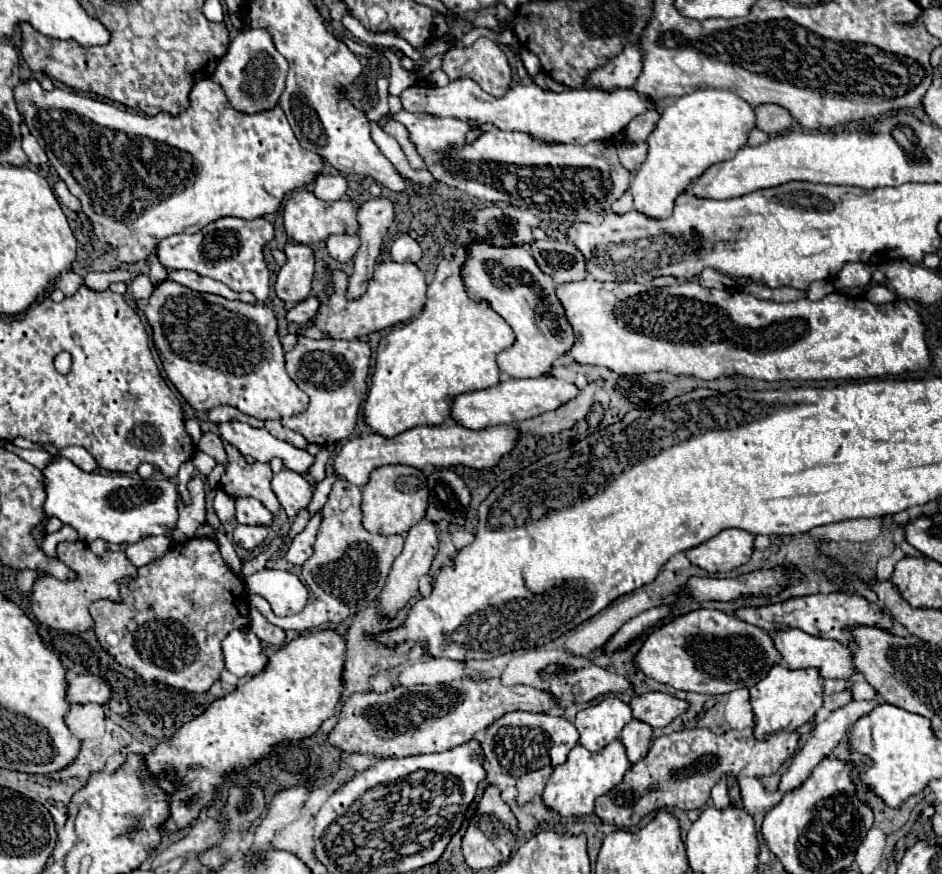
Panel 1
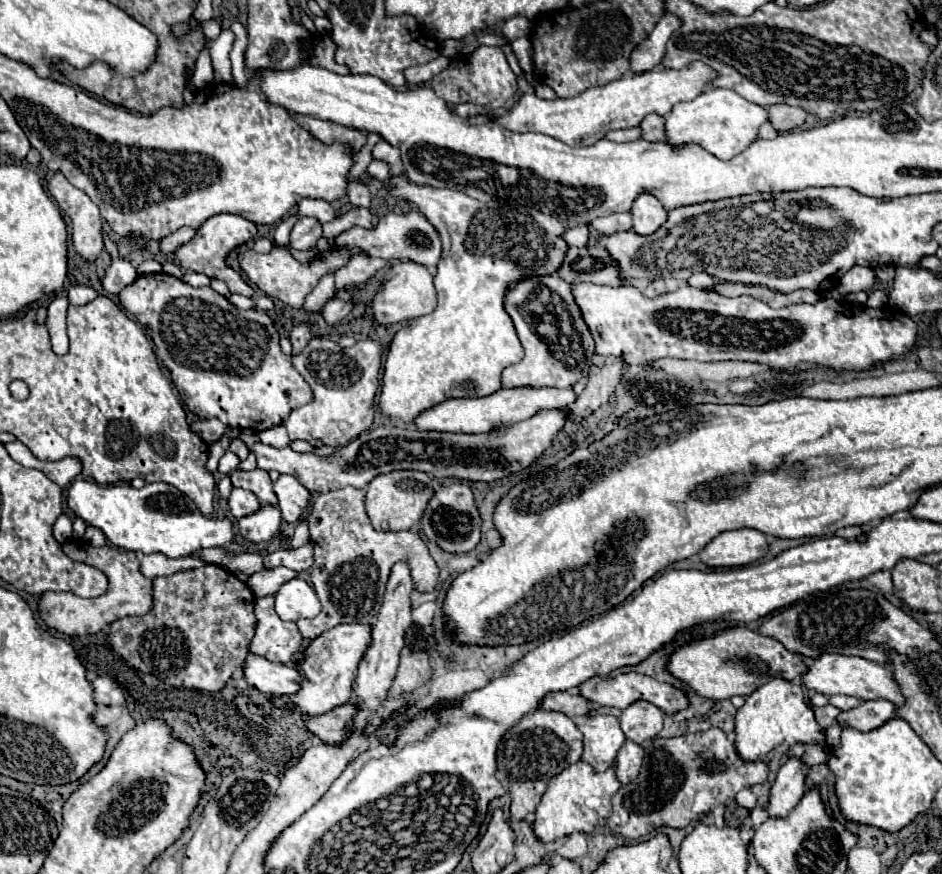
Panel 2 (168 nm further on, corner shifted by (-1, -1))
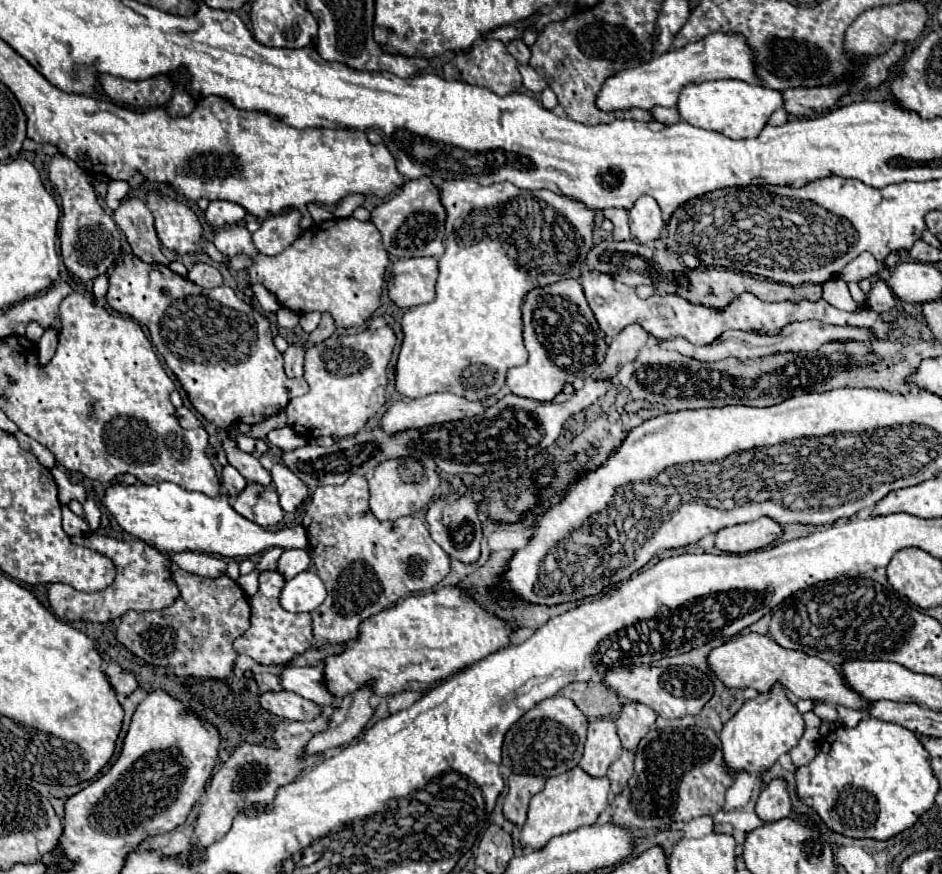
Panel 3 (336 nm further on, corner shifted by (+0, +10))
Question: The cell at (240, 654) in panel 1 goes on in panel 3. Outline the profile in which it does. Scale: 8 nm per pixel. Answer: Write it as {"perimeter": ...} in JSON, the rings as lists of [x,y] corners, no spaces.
{"perimeter":[[[321,665],[315,667],[285,667],[281,687],[293,691],[321,707],[333,707],[335,697],[329,693]]]}

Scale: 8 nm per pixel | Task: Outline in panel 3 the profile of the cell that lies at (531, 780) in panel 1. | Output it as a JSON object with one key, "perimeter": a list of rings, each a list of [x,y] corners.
{"perimeter":[[[511,775],[509,777],[509,791],[503,801],[503,815],[507,821],[521,827],[527,817],[529,801],[535,793],[539,793],[545,785],[543,777],[533,775]]]}

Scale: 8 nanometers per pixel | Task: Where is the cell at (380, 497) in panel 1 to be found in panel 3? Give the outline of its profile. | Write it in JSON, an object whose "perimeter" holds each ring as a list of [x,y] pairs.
{"perimeter":[[[397,457],[383,461],[369,477],[369,507],[379,521],[395,521],[399,517],[421,511],[435,495],[439,487],[439,475],[433,469],[423,467],[421,461],[413,457]]]}

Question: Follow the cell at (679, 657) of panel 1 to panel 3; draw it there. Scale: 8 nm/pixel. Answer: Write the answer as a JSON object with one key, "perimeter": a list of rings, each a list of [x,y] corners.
{"perimeter":[[[747,633],[735,639],[729,639],[725,645],[717,647],[709,655],[709,665],[717,673],[717,677],[727,685],[727,687],[753,687],[761,693],[767,693],[773,689],[775,683],[781,683],[785,691],[793,693],[799,699],[811,699],[811,701],[821,701],[829,705],[843,705],[855,711],[867,711],[871,703],[863,699],[857,691],[849,687],[841,671],[823,659],[805,655],[803,651],[791,651],[785,649],[769,635],[759,635],[759,633]]]}

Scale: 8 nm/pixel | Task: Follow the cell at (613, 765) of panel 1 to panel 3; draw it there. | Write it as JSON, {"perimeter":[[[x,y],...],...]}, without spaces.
{"perimeter":[[[581,767],[569,769],[565,775],[547,779],[545,789],[531,799],[527,821],[521,827],[519,841],[523,847],[531,847],[539,851],[549,843],[549,839],[575,831],[577,827],[595,823],[599,815],[607,809],[607,805],[609,805],[609,779],[607,777],[589,779],[589,775],[581,771]]]}

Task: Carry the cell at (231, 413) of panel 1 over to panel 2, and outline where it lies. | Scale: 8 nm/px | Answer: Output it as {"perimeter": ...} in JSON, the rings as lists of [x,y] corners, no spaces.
{"perimeter":[[[210,418],[210,420],[198,420],[192,424],[192,430],[204,440],[204,442],[212,442],[212,440],[220,440],[222,434],[226,430],[230,430],[226,424],[222,424],[218,418]]]}

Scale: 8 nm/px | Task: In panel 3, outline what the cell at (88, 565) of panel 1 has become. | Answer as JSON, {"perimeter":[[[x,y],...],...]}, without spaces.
{"perimeter":[[[89,533],[85,537],[71,537],[73,543],[89,547],[107,555],[115,561],[117,575],[115,581],[97,593],[83,593],[63,583],[53,583],[49,587],[49,603],[51,609],[67,619],[67,621],[89,621],[89,623],[107,623],[119,619],[125,611],[161,611],[179,597],[179,589],[171,577],[171,559],[169,555],[161,553],[159,549],[147,545],[145,541],[131,539],[131,541],[117,541],[113,537],[105,537],[99,533]]]}

